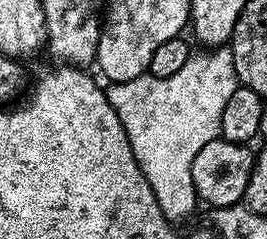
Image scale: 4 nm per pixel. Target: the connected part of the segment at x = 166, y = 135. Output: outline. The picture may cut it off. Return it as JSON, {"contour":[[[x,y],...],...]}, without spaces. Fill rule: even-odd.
{"contour":[[[214,49],[209,53],[202,53],[206,55],[198,55],[198,53],[191,54],[190,60],[184,65],[184,69],[179,69],[176,73],[172,73],[172,77],[156,77],[152,74],[144,74],[140,77],[136,77],[132,81],[124,81],[123,83],[110,83],[108,87],[108,94],[110,96],[110,104],[112,105],[112,109],[116,109],[116,113],[120,117],[120,121],[124,125],[124,133],[128,133],[128,141],[130,142],[130,148],[132,149],[132,153],[136,157],[136,161],[140,165],[140,169],[144,173],[144,177],[148,181],[148,185],[152,185],[152,193],[156,193],[156,201],[160,205],[160,209],[164,213],[164,217],[171,221],[177,221],[177,219],[186,219],[190,214],[194,211],[194,206],[199,206],[200,200],[198,198],[198,194],[196,193],[196,185],[192,181],[192,161],[196,161],[196,153],[200,153],[200,149],[204,149],[204,145],[208,145],[208,141],[212,141],[213,139],[219,138],[220,135],[220,117],[224,117],[224,105],[228,105],[228,100],[231,99],[232,93],[236,93],[236,89],[239,87],[239,81],[236,77],[236,69],[234,68],[234,62],[232,61],[232,53],[229,49]]]}

